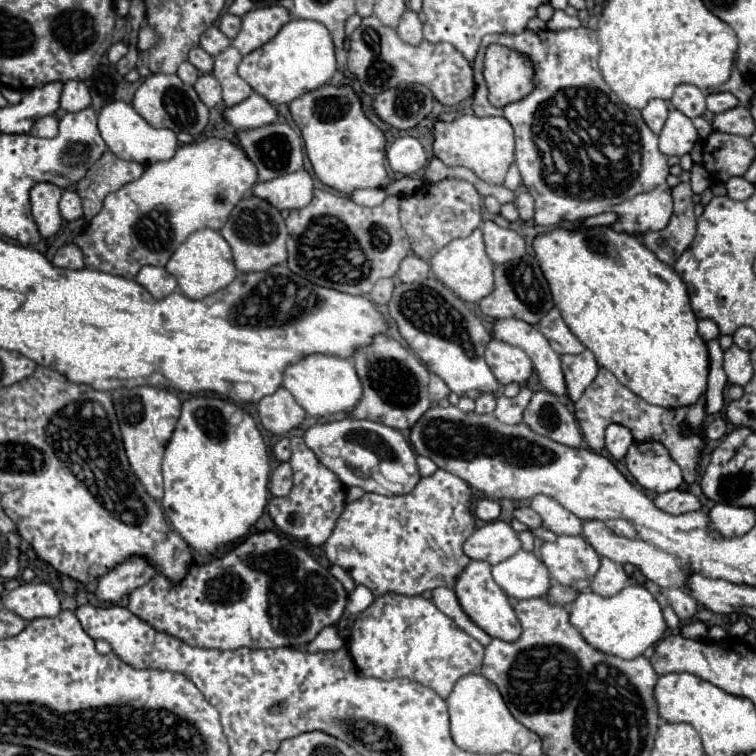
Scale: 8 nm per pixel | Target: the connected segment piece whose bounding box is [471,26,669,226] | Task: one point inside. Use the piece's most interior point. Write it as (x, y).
(580, 150)

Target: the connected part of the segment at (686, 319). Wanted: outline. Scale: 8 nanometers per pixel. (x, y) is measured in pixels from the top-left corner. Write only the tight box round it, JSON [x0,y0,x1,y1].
[533,226,709,408]

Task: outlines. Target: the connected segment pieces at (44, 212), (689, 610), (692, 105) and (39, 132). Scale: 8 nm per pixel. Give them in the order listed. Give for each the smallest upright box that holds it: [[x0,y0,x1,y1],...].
[[30,182,63,236],[667,588,697,620],[671,84,705,118],[31,116,57,138]]

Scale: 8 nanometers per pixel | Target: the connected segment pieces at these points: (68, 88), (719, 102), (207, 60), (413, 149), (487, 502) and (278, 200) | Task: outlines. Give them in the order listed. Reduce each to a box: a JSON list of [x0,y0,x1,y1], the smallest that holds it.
[[61,80,91,112],[707,92,739,114],[189,48,213,72],[387,136,427,176],[475,498,501,522],[253,170,313,210]]

